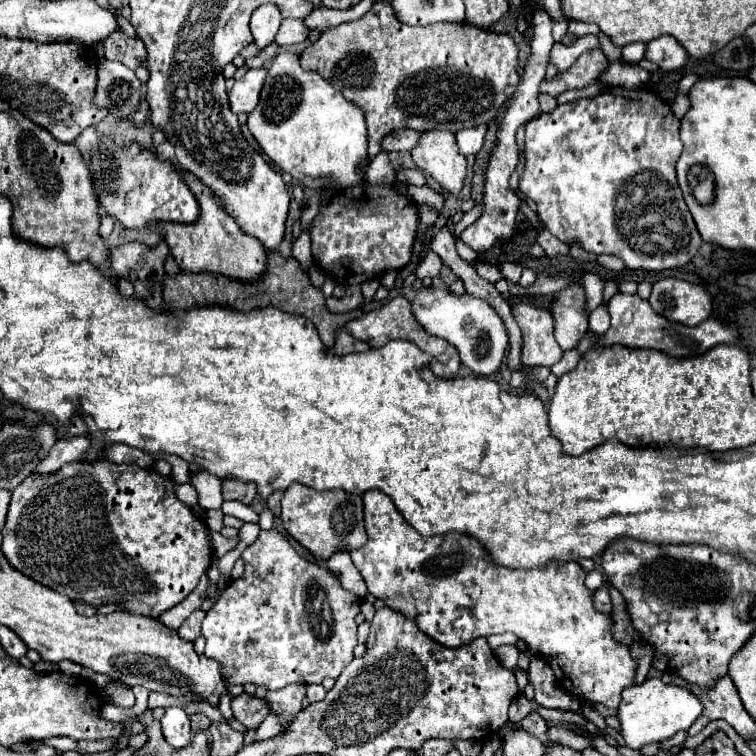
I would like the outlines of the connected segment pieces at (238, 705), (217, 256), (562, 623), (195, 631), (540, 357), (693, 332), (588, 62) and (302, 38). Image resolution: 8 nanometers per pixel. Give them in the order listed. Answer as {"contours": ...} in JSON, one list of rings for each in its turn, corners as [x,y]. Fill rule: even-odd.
{"contours":[[[[244,692],[232,698],[232,712],[234,712],[234,718],[242,722],[246,728],[256,728],[270,714],[270,706],[266,700]]],[[[180,168],[178,172],[182,180],[186,182],[186,186],[196,196],[198,206],[200,206],[200,214],[196,222],[192,224],[170,222],[162,226],[164,242],[168,244],[170,254],[174,256],[178,266],[182,270],[206,270],[206,272],[218,272],[230,278],[256,280],[262,274],[262,268],[266,268],[266,250],[262,248],[262,244],[258,244],[258,238],[246,234],[238,226],[238,222],[228,212],[224,212],[218,196],[214,196],[210,188],[204,188],[200,180],[194,180],[190,172],[184,172]]],[[[368,490],[364,494],[364,528],[368,542],[362,548],[352,550],[350,556],[362,574],[368,592],[382,600],[388,608],[402,612],[406,618],[414,620],[416,626],[438,644],[444,644],[446,648],[460,648],[478,636],[488,638],[492,634],[512,632],[536,654],[546,658],[554,670],[558,684],[564,686],[572,696],[592,704],[600,702],[612,710],[616,710],[620,704],[622,690],[634,684],[636,660],[632,660],[628,646],[622,646],[612,638],[612,622],[608,614],[594,612],[592,590],[584,586],[586,572],[578,562],[554,564],[554,568],[536,568],[530,572],[498,568],[498,564],[486,556],[484,548],[472,536],[462,536],[458,532],[430,538],[420,536],[400,516],[392,500],[380,490]]],[[[198,610],[198,612],[192,612],[190,620],[186,620],[186,624],[182,624],[182,628],[178,630],[178,634],[188,640],[188,642],[194,642],[202,632],[200,632],[200,624],[204,620],[204,610]]],[[[532,304],[512,306],[512,315],[522,330],[522,354],[524,366],[552,366],[562,358],[562,348],[554,340],[554,322],[546,309]]],[[[614,294],[608,304],[606,304],[612,324],[610,328],[602,334],[602,336],[594,336],[592,332],[586,332],[586,336],[578,342],[576,350],[580,354],[586,354],[590,348],[596,346],[612,346],[612,344],[622,344],[622,346],[630,346],[630,348],[652,348],[652,350],[660,350],[666,352],[670,356],[676,358],[686,358],[686,356],[698,356],[704,354],[706,350],[724,344],[724,342],[738,342],[738,334],[736,328],[732,324],[722,324],[716,318],[704,320],[702,324],[698,324],[698,328],[686,328],[684,324],[674,324],[672,320],[666,320],[662,316],[658,316],[652,308],[648,300],[642,300],[638,294]],[[628,314],[628,318],[626,318]]],[[[592,48],[592,50],[586,50],[578,60],[576,64],[558,74],[556,78],[544,82],[540,86],[540,92],[544,94],[550,94],[550,96],[558,96],[566,90],[576,90],[576,88],[584,88],[588,84],[594,84],[598,82],[598,78],[602,76],[602,72],[608,68],[608,58],[602,54],[600,48]]],[[[282,20],[282,26],[276,36],[276,44],[290,46],[290,44],[302,44],[306,42],[310,34],[310,28],[304,24],[304,20]]]]}

